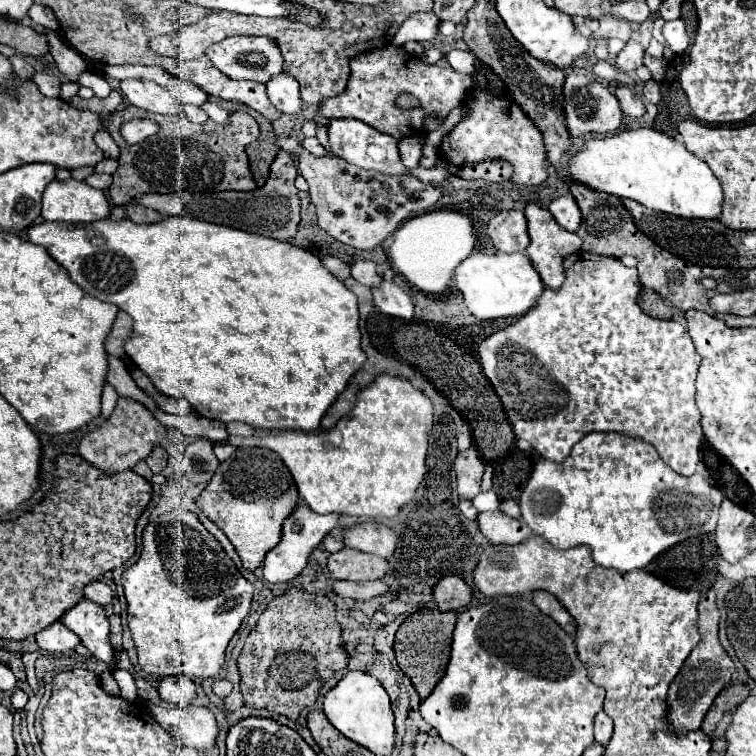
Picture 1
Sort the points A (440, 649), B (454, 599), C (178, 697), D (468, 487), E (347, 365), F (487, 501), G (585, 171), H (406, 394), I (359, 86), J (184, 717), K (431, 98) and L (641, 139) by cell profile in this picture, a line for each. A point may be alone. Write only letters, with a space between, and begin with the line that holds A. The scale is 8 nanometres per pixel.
A
B
C
D
E
F
G L
H
I K
J

